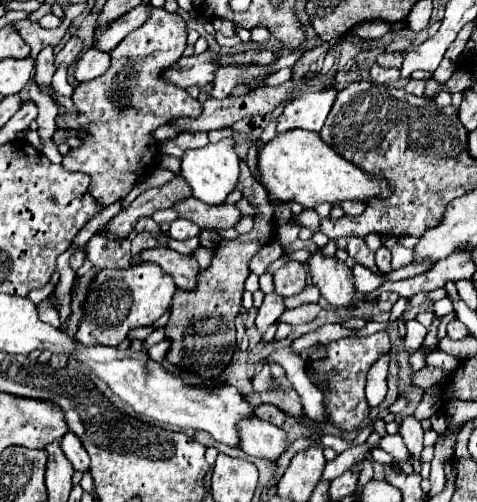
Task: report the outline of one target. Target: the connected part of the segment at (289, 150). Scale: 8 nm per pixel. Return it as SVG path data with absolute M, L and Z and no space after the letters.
M296 129L296 131L286 131L284 135L276 135L270 143L260 147L260 155L258 155L258 171L262 175L262 181L266 183L266 189L272 193L274 199L278 201L296 201L306 209L314 209L318 203L342 203L342 201L370 201L372 197L376 199L386 199L392 195L392 189L388 187L388 181L382 175L370 175L364 173L360 167L356 167L354 163L346 161L344 157L340 157L336 151L332 151L318 133L312 131L304 131L304 129Z

